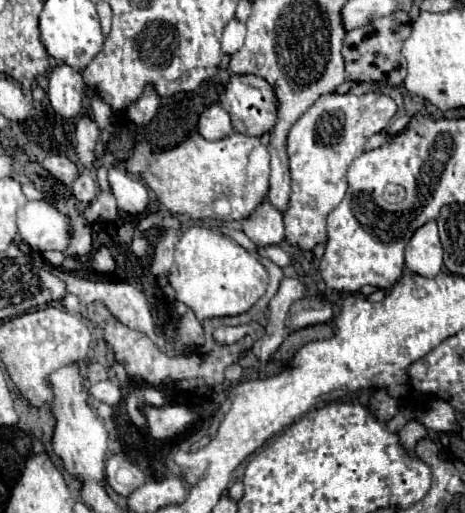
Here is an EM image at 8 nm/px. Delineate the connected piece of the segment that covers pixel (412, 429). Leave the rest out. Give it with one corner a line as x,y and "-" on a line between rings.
409,421
403,429
401,429
401,443
403,443
403,447
405,449
409,449
409,453
411,455
415,455
415,443
419,441
419,439
423,439
427,435
427,431
425,431
425,427
419,423
419,421

